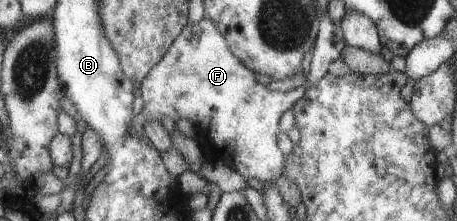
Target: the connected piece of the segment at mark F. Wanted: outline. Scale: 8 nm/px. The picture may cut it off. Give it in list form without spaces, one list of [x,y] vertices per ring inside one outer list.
[[[202,18],[179,33],[167,55],[139,83],[140,100],[136,120],[143,125],[146,120],[161,120],[166,116],[174,122],[179,119],[194,122],[195,140],[200,142],[206,162],[220,160],[220,164],[238,172],[242,178],[255,178],[263,183],[275,182],[284,174],[284,158],[276,146],[278,118],[284,110],[290,109],[294,102],[299,101],[306,89],[299,87],[292,91],[275,92],[256,82],[254,75],[255,73],[231,52],[226,38],[216,28],[215,22]]]

